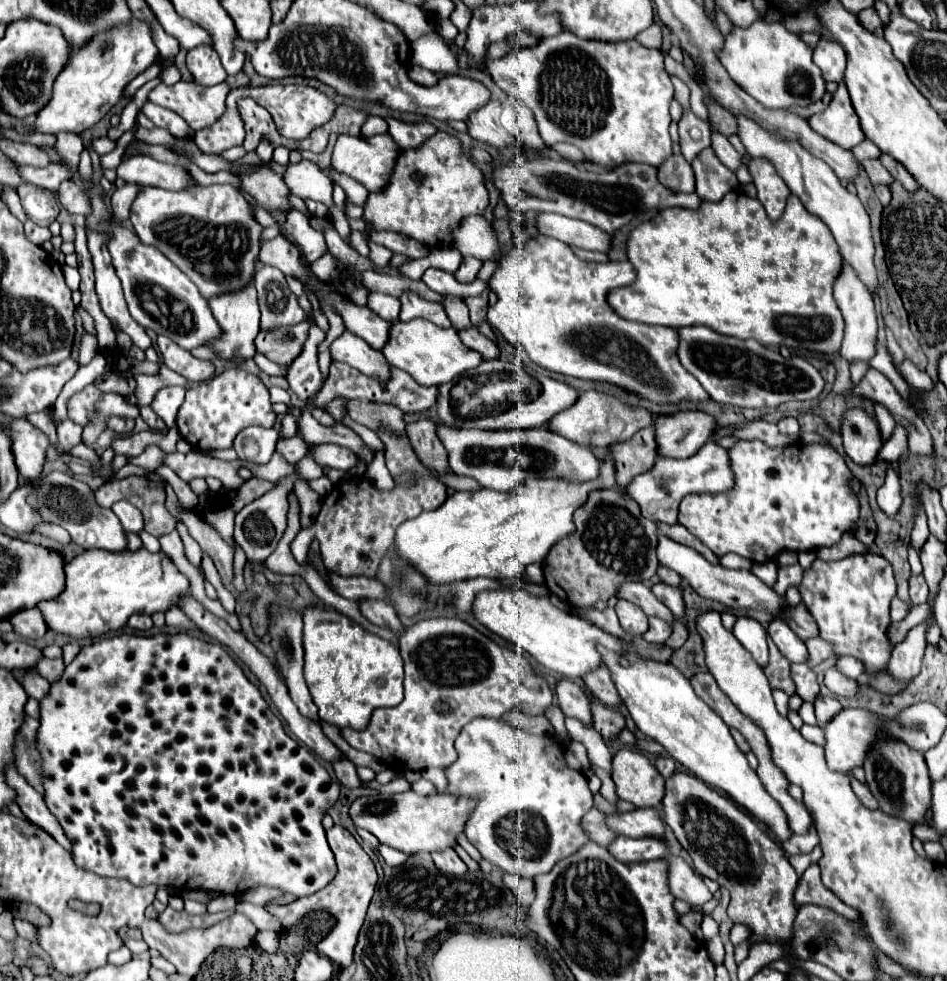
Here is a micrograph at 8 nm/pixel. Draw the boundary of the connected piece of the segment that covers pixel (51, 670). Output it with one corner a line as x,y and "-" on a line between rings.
43,658
37,665
35,665
35,667
41,676
54,682
63,673
65,664
62,659

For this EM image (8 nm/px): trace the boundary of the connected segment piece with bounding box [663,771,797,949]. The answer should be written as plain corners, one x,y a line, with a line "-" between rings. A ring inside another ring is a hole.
675,771
667,777
663,813
665,823
691,855
695,871
729,889
731,903
727,913
731,921
751,929
747,943
779,943
789,949
797,915
793,899
797,873
787,861
781,843
729,797
711,789
691,773

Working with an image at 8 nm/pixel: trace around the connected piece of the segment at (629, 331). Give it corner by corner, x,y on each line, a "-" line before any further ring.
537,237
527,243
515,241
515,249
499,259
499,269
489,279
489,289
497,293
497,303
489,307
489,323
495,327
511,345
523,349
533,363
553,373
601,381
621,387
623,391
647,399
655,405
677,405
681,401
709,401
707,391
701,383
685,371
677,357
679,331
673,327
653,327
619,317
607,303
609,289
625,287
635,283
637,271
629,261
625,263
589,263
573,255
573,251
549,237

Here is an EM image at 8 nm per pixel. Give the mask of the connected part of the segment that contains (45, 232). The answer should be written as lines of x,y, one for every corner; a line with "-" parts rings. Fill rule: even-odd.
25,221
25,235
27,235
29,241
39,243
39,245
41,245
43,241
51,239
51,231
49,231
47,227
39,227
39,225
35,225
33,221

